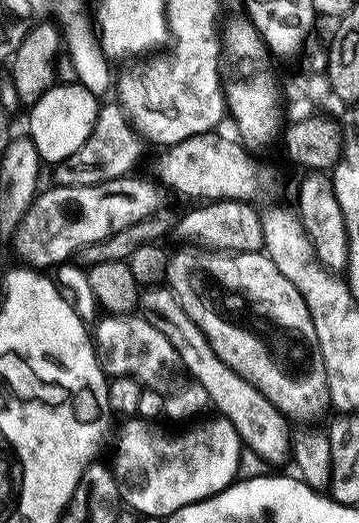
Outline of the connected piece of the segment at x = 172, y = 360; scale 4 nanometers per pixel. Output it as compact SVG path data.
M106 314L93 329L93 342L99 366L110 378L131 377L144 388L168 390L182 374L180 357L169 339L141 315Z

